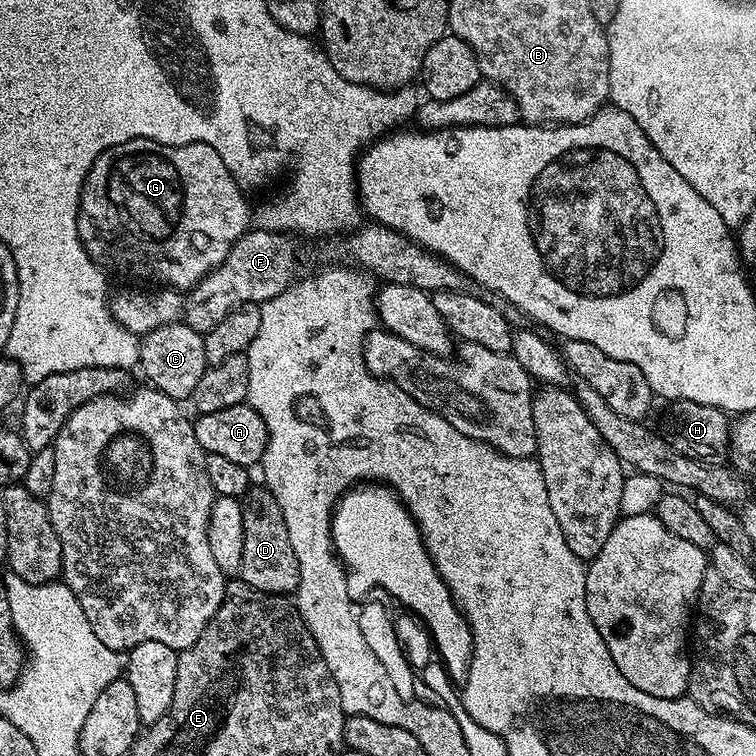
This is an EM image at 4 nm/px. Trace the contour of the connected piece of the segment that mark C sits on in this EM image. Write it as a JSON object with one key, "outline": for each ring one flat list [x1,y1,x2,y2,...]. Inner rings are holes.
{"outline":[[177,322,158,326,145,332,140,341,139,371,144,371,144,376,148,379,145,381,151,387,157,388,174,401,187,401,194,394,194,386,198,386,202,374,209,367,204,337,189,324]]}

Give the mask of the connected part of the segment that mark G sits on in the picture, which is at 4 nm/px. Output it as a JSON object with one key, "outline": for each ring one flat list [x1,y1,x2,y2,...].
{"outline":[[131,140,122,142,118,146,108,148,90,166,88,177,84,180,84,189,80,195,80,209,78,210,78,234,86,254,101,269,113,268,116,272,125,272,128,276,137,276,140,280,157,280,157,285,167,286,173,290,191,290,202,278,206,278,230,254,230,250,249,231,254,220,253,209,248,209,245,189,233,178,230,170,218,158,214,146,205,144,159,144,153,140]]}

